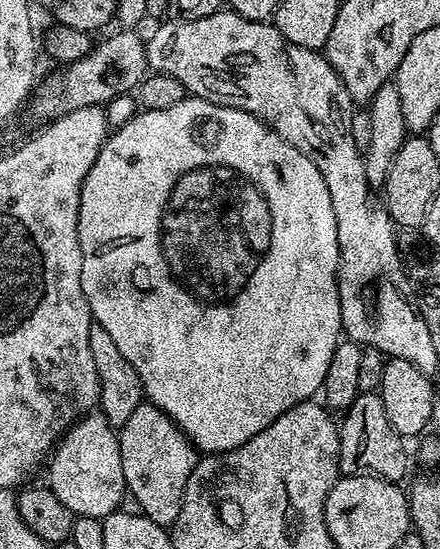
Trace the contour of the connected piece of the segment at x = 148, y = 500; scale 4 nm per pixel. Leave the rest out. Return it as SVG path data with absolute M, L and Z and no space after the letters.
M141 401L138 408L130 415L130 420L119 427L120 451L122 452L122 476L126 490L133 493L142 504L142 512L154 522L165 528L170 528L178 520L178 512L182 508L182 496L186 492L186 480L190 480L190 472L194 472L198 461L198 451L183 432L176 427L174 420L166 416L151 402Z

